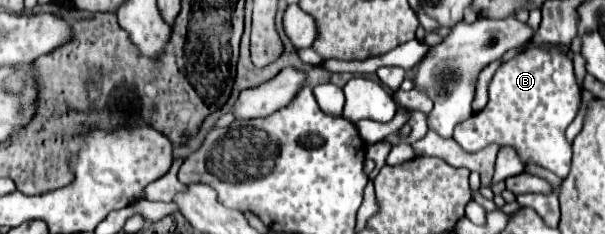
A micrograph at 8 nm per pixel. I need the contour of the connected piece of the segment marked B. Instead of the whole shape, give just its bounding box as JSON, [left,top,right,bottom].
[454,49,582,179]

